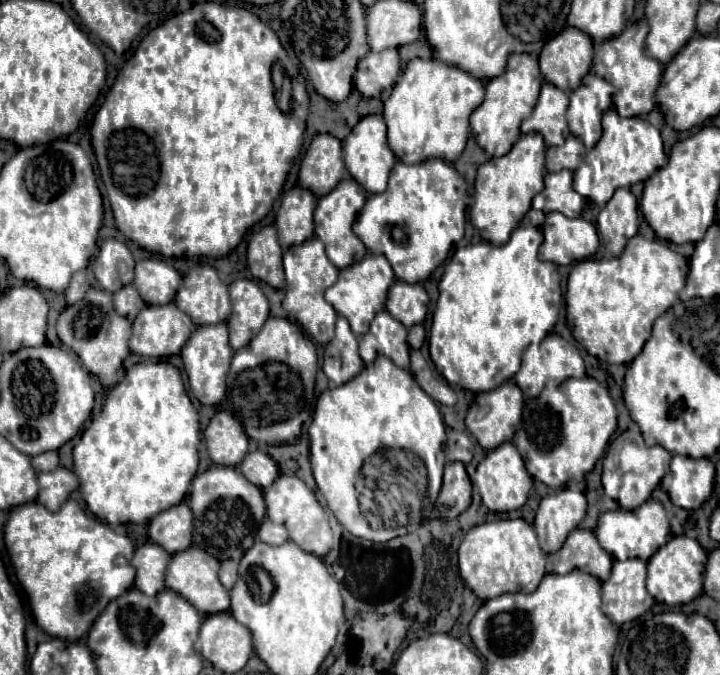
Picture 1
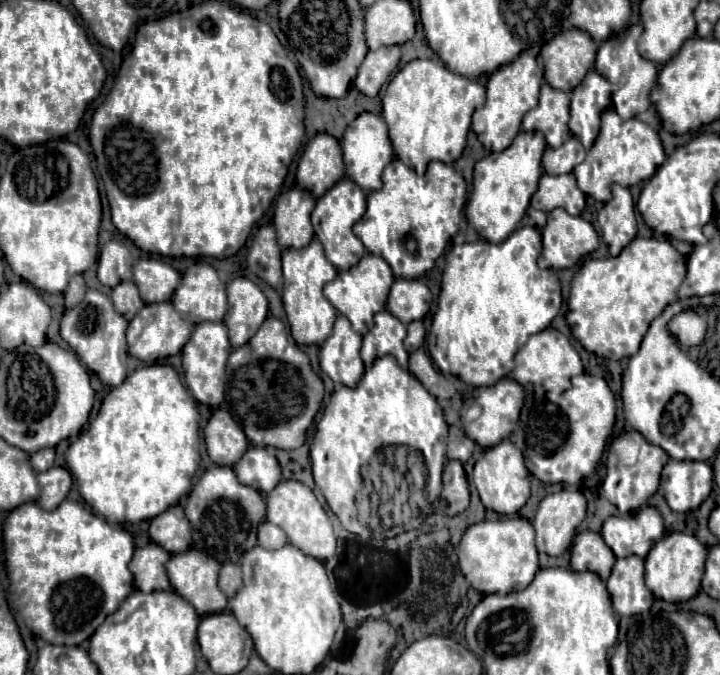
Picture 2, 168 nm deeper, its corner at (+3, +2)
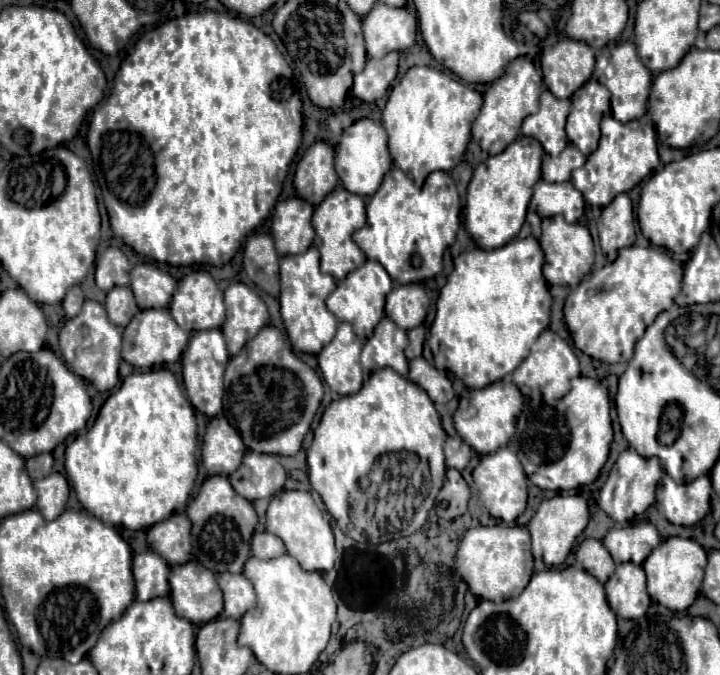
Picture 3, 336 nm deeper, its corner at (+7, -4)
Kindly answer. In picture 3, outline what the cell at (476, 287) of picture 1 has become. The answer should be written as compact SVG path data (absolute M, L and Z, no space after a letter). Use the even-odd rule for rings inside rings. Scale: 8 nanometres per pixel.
M528 236L528 238L514 238L512 242L508 242L506 246L502 248L496 248L496 250L482 250L482 248L476 248L476 250L470 250L470 252L462 252L454 258L454 270L452 274L448 276L448 282L446 286L442 288L440 296L438 296L438 302L436 302L436 318L432 322L432 328L430 328L430 338L428 338L428 346L432 350L432 356L434 356L434 366L438 370L446 370L446 372L452 372L456 378L460 378L468 388L486 388L488 384L492 384L494 380L502 380L506 374L512 374L516 370L516 366L528 356L530 352L530 346L534 344L534 340L540 336L540 332L544 332L550 324L550 310L552 310L552 296L548 292L548 284L542 276L542 250L540 250L540 244L536 238Z

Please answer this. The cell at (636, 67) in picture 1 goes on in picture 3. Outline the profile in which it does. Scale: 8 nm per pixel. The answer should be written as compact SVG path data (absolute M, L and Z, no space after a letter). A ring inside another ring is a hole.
M618 42L612 44L608 48L602 50L602 54L598 54L596 58L596 70L594 76L600 84L604 84L610 94L612 94L612 116L618 122L630 122L630 120L638 120L646 114L646 100L650 94L650 86L652 86L652 72L638 60L636 54L636 46L634 42ZM606 68L612 68L612 74L606 74Z

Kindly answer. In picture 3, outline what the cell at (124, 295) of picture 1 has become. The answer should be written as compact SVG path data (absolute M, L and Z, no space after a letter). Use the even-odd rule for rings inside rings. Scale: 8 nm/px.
M118 286L118 288L112 288L106 296L106 312L110 316L110 322L112 324L118 324L120 328L124 328L134 312L136 312L136 304L134 304L134 294L130 292L128 286Z

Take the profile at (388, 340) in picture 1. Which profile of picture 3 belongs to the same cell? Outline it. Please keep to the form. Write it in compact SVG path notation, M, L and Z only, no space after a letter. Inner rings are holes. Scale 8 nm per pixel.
M384 316L374 330L372 344L376 350L374 360L378 366L388 366L402 376L408 374L408 360L404 356L404 348L408 344L406 330L398 328L390 318Z

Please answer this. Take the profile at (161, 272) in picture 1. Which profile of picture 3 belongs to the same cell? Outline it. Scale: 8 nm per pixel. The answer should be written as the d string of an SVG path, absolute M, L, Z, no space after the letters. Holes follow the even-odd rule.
M138 264L130 272L130 288L140 308L168 308L176 280L154 264Z

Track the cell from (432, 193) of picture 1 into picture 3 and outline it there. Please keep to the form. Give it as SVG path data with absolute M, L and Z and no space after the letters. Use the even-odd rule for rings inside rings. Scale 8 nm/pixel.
M394 166L384 176L378 192L370 196L370 202L366 204L368 228L354 232L352 240L368 260L380 262L394 282L420 282L442 270L444 250L454 242L460 227L460 211L460 196L449 173L432 172L420 190L400 168Z

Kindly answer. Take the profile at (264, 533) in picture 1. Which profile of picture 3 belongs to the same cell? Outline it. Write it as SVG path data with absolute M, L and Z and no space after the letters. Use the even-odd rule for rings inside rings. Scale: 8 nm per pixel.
M256 532L252 538L252 554L256 558L268 560L268 558L278 558L286 554L286 548L278 536L270 532Z

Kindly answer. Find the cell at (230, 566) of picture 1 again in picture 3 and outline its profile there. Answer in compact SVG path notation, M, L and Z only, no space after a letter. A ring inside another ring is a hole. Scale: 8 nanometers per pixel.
M224 572L218 576L218 586L224 592L224 616L238 620L244 612L254 608L254 588L242 574Z

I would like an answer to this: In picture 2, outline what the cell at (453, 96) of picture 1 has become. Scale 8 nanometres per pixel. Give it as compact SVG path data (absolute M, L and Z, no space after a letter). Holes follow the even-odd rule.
M408 62L392 78L382 100L382 118L390 128L390 140L398 160L410 166L416 174L424 174L426 164L432 160L454 164L466 146L472 114L484 100L486 88L482 84L450 72L442 62Z

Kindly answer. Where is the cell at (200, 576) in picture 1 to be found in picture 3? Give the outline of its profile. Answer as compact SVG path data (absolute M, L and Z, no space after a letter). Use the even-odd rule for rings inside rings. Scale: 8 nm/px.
M186 562L178 564L170 572L170 596L174 602L174 610L178 616L194 622L194 624L206 624L214 620L222 612L222 590L218 588L216 574L208 568L202 568L198 562Z

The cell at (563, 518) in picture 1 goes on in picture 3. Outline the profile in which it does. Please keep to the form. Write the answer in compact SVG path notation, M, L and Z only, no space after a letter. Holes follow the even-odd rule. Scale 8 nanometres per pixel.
M574 494L574 496L554 496L550 500L544 500L538 506L538 510L532 516L532 520L528 522L528 530L530 530L531 536L531 551L534 558L541 559L548 566L562 564L566 560L566 556L570 554L574 540L586 528L588 518L590 518L588 504L578 494Z

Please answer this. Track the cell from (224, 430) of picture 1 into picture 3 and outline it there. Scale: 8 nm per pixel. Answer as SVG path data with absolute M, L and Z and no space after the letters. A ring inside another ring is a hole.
M216 416L208 422L204 444L202 444L202 464L210 474L232 474L246 452L242 438L228 424L224 416Z

